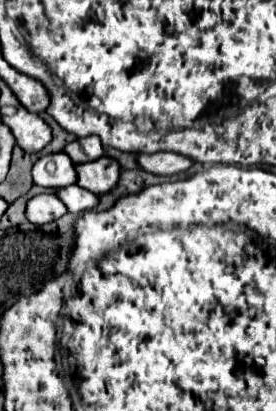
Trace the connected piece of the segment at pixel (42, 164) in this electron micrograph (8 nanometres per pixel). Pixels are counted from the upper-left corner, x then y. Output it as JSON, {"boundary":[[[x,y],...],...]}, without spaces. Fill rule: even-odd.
{"boundary":[[[65,152],[47,154],[35,162],[33,180],[45,188],[65,188],[77,184],[77,170]]]}

